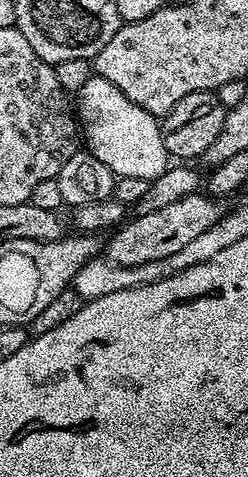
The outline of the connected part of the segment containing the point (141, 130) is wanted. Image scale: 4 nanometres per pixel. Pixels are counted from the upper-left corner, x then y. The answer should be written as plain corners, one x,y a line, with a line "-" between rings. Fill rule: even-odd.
95,74
78,90
74,104
87,149
106,164
115,177
133,176
150,181
163,174
170,157
164,148
161,123
155,115
132,104
111,81

